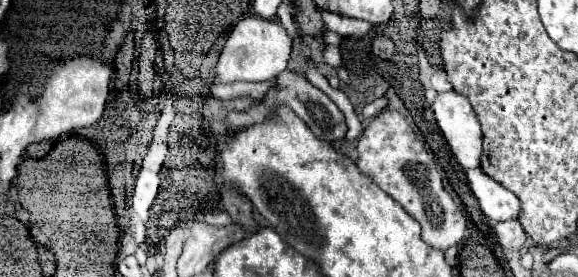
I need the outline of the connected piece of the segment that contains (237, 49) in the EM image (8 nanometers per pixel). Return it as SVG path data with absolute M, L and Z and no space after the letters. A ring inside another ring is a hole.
M249 16L232 29L218 65L216 65L216 75L218 83L234 83L234 81L268 81L278 77L290 59L292 51L292 41L286 35L284 27L278 21L266 21L259 16Z

